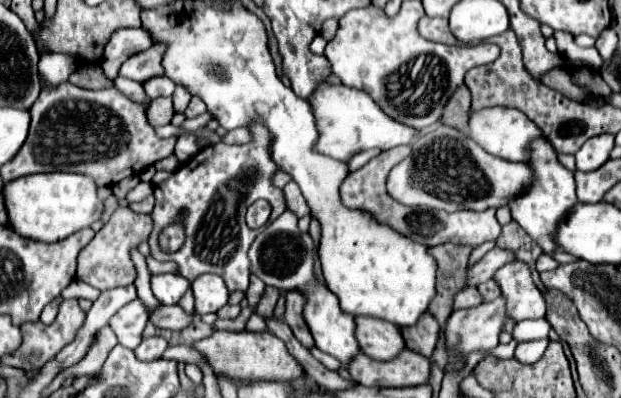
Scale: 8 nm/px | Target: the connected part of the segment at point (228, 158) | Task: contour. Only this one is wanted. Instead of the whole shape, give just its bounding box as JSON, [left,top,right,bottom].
[149,123,285,291]

